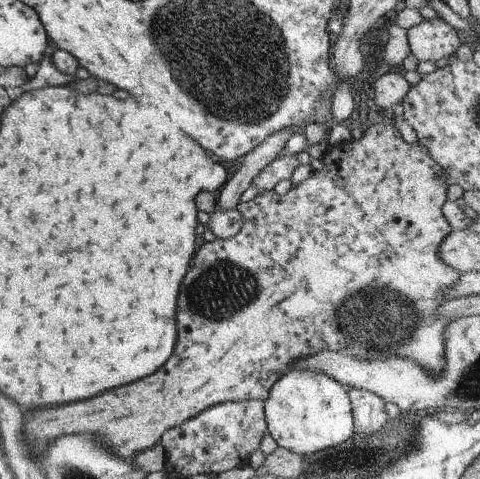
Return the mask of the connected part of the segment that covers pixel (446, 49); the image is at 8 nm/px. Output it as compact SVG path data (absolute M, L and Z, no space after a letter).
M423 19L405 31L409 52L418 62L437 62L459 48L456 29L441 19Z

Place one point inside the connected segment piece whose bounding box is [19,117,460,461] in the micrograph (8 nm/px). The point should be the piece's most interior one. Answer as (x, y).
(347, 259)

